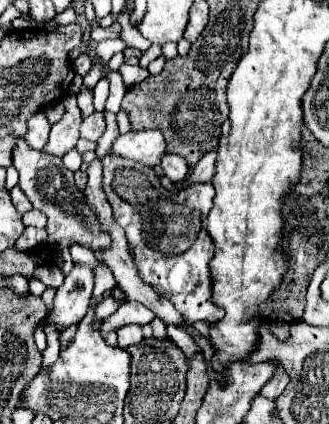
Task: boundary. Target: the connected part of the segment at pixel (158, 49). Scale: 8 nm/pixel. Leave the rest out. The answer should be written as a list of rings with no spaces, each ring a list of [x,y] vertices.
[[[153,44],[146,51],[142,53],[139,65],[143,68],[147,68],[147,64],[149,65],[153,60],[158,58],[161,54],[162,54],[162,46],[158,46],[158,44]]]

